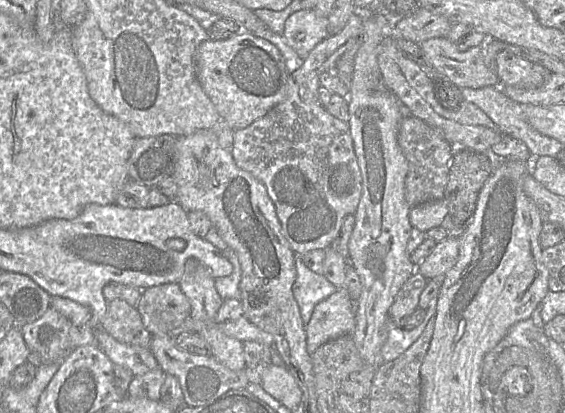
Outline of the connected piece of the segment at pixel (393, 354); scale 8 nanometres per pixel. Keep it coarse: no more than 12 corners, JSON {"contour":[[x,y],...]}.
{"contour":[[437,299],[423,322],[412,330],[388,319],[388,336],[381,348],[383,362],[393,361],[420,337],[436,316]]}

